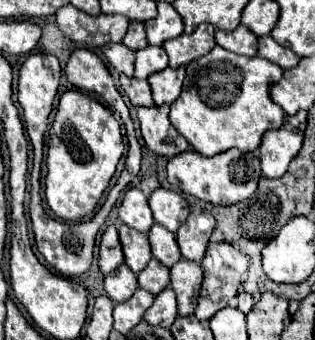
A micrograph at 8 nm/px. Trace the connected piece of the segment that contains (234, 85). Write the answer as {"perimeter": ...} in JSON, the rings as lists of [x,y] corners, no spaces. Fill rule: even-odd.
{"perimeter":[[[214,46],[210,54],[186,66],[182,94],[170,106],[170,122],[204,156],[214,156],[230,148],[254,152],[266,130],[284,124],[284,110],[270,98],[270,88],[282,74],[280,66],[260,56],[238,56],[222,46]]]}

